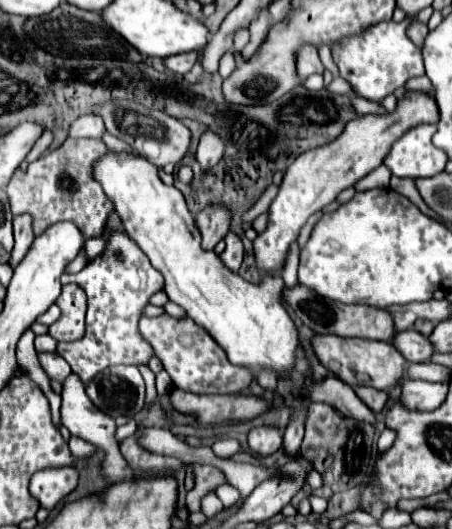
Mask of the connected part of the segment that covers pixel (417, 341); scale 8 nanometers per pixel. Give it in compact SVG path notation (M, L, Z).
M413 329L401 331L393 337L393 345L395 349L399 349L399 353L409 361L409 363L425 363L429 361L429 357L433 355L433 347L427 341L427 337L419 335Z

